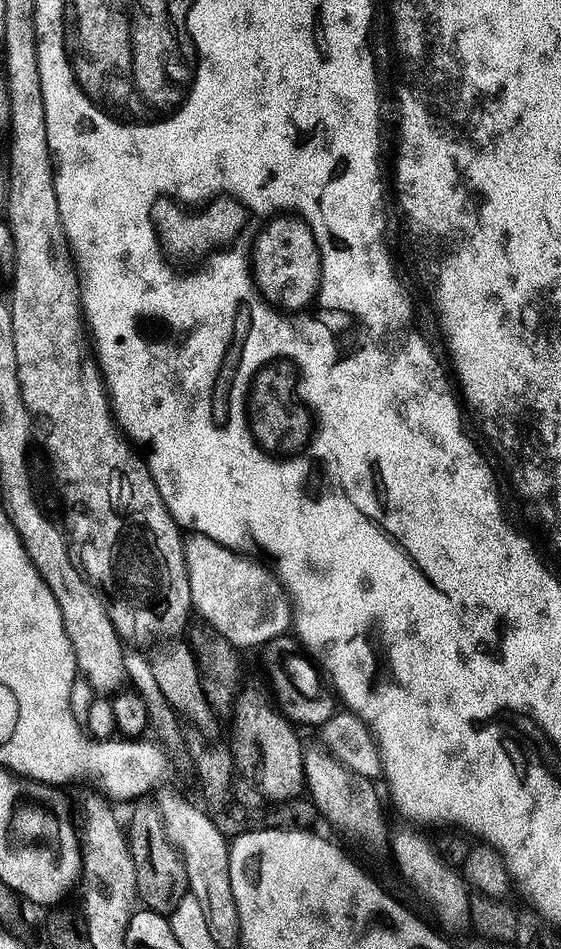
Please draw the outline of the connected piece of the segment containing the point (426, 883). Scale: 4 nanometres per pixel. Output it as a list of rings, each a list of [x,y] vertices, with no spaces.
[[[404,826],[391,833],[390,853],[396,859],[396,868],[400,876],[424,899],[426,907],[432,911],[432,916],[441,924],[439,927],[445,933],[460,932],[470,924],[470,888],[463,875],[453,865],[442,862],[434,850],[432,840],[424,837],[423,831],[412,826]]]

